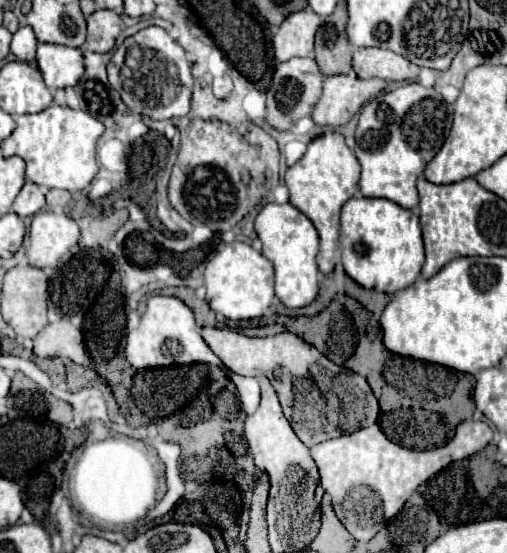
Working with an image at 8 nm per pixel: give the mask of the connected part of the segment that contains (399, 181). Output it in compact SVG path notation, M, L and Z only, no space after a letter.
M407 83L401 85L393 91L387 91L375 99L371 99L361 115L359 115L359 125L357 125L357 147L355 147L355 155L361 163L361 181L359 181L359 189L365 197L385 197L395 201L397 205L405 207L405 209L413 209L419 203L419 195L417 195L417 177L423 173L425 165L437 155L437 151L441 149L447 131L451 127L453 121L453 105L447 103L433 87L423 87L419 83Z

